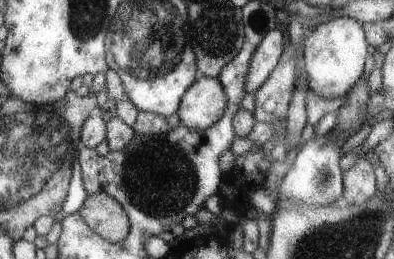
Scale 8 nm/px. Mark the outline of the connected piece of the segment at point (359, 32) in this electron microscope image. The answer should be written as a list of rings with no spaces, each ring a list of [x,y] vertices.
[[[340,17],[315,27],[303,44],[309,90],[322,98],[347,96],[347,92],[351,92],[351,88],[363,76],[363,67],[369,54],[368,47],[366,29],[358,20]]]

